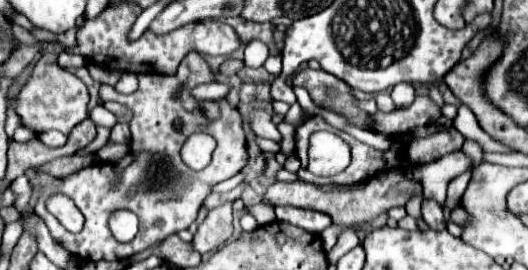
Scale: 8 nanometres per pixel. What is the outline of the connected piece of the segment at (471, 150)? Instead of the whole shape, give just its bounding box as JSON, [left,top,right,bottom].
[462,141,482,173]

